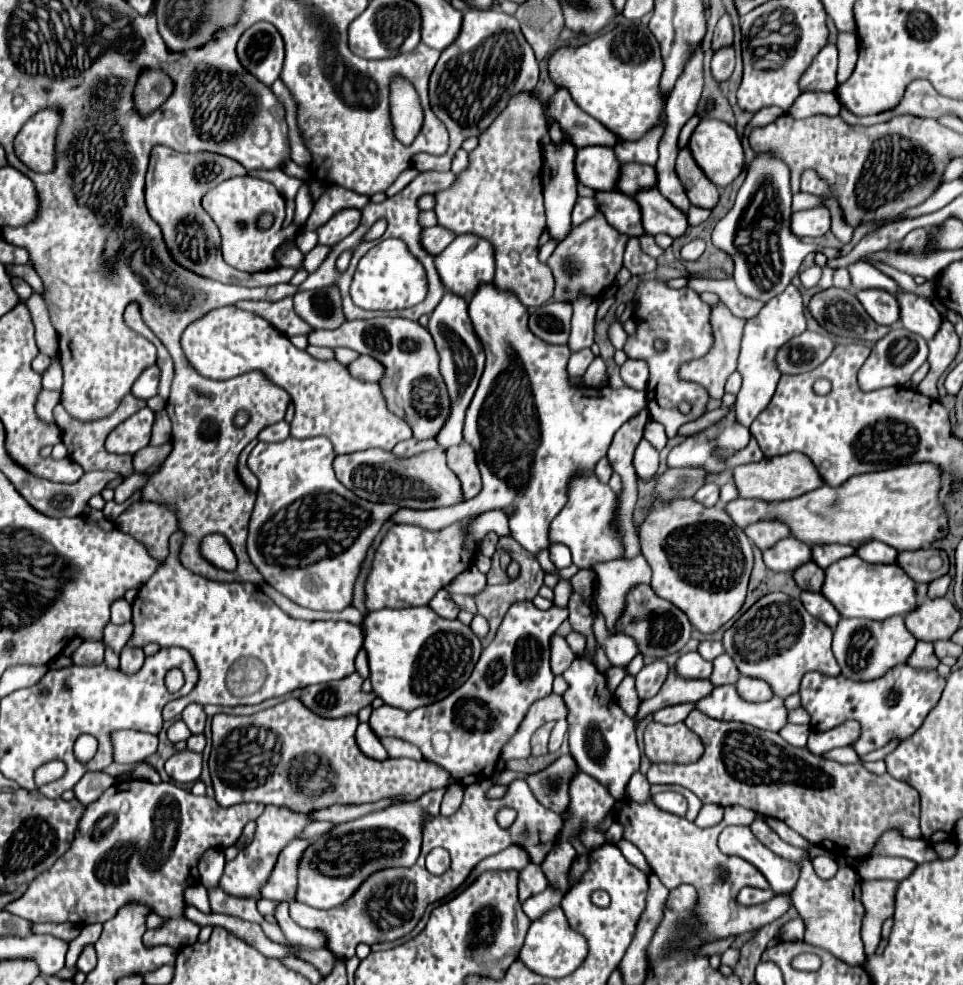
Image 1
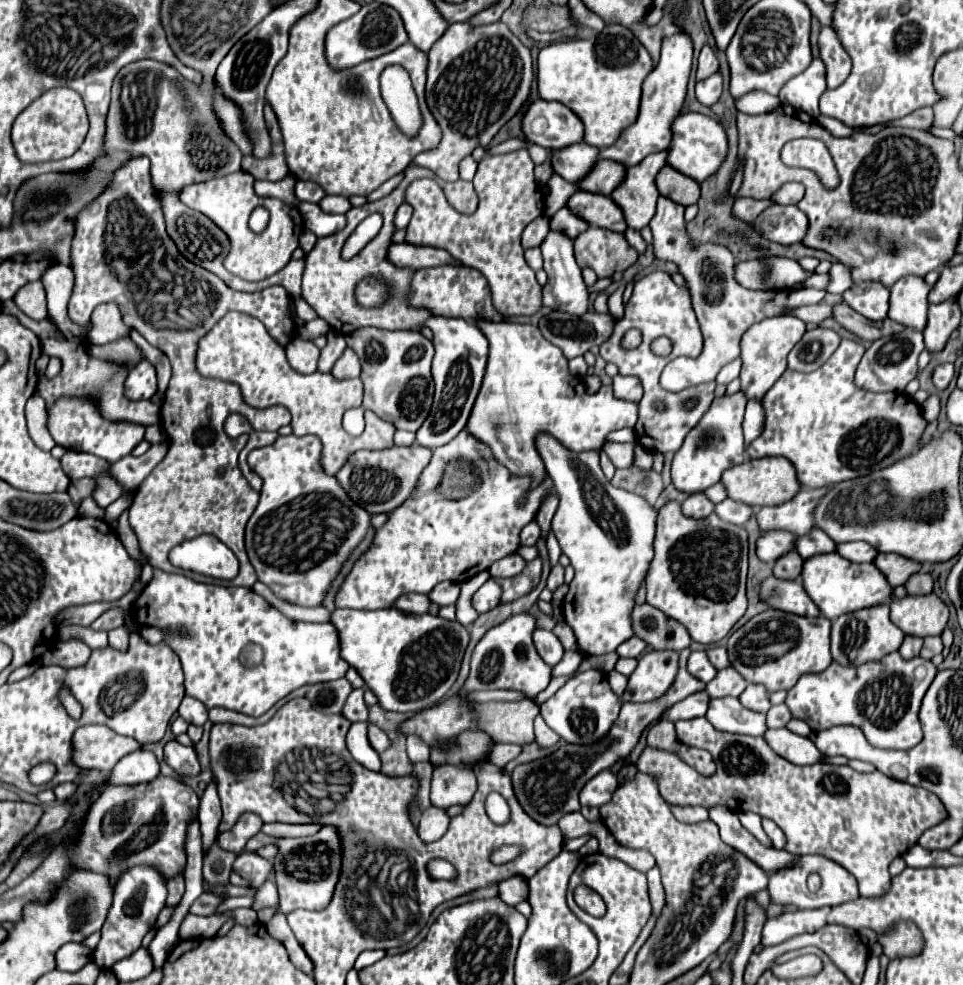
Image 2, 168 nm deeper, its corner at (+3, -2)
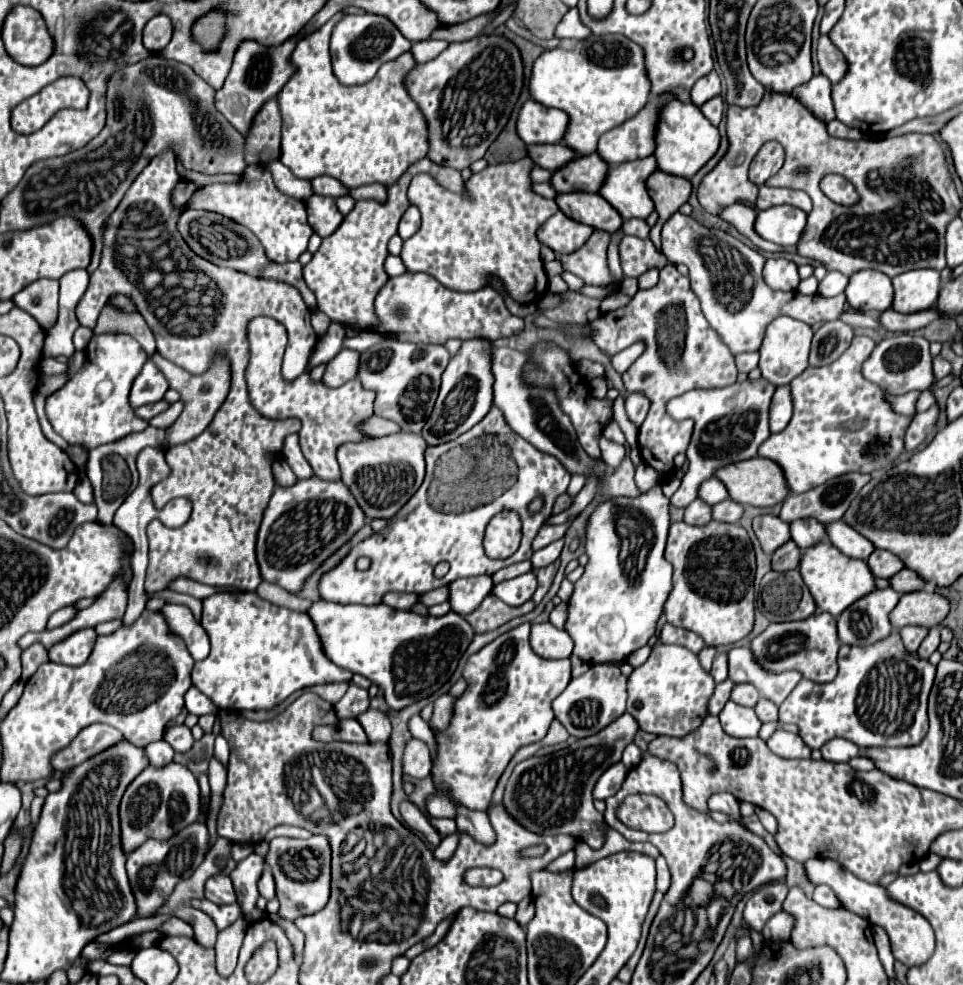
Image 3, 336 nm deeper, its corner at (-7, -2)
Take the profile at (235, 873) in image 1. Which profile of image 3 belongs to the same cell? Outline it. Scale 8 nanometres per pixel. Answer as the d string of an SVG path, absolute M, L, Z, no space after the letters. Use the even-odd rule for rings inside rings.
M250 854L248 858L244 858L242 862L238 862L236 870L230 874L232 882L234 882L234 890L238 894L238 904L242 906L242 912L250 916L250 920L260 920L264 918L260 910L256 910L256 900L258 900L258 880L264 872L264 858L258 854Z

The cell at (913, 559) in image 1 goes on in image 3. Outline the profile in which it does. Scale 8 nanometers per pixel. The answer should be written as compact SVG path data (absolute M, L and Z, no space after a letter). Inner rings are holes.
M874 550L872 556L868 558L870 570L876 574L876 578L886 578L890 580L894 574L898 574L904 568L904 562L886 550Z

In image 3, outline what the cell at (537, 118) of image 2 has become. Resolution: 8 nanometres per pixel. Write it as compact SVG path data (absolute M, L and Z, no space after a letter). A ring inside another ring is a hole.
M528 100L518 114L518 136L526 144L558 144L566 136L568 114Z

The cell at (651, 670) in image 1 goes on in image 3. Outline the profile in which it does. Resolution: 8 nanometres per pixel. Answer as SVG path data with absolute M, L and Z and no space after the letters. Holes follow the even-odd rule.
M656 644L650 652L650 658L634 668L628 678L628 708L642 730L658 736L686 736L692 732L704 718L706 706L714 692L714 680L708 672L702 670L698 656L684 646Z

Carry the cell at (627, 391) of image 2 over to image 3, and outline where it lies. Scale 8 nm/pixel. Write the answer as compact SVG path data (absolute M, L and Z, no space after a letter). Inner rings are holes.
M628 392L624 406L626 406L628 418L630 418L636 426L640 426L640 424L644 422L644 418L646 418L646 414L648 414L648 404L650 404L650 402L648 402L648 398L646 398L644 394L630 394L630 392Z

